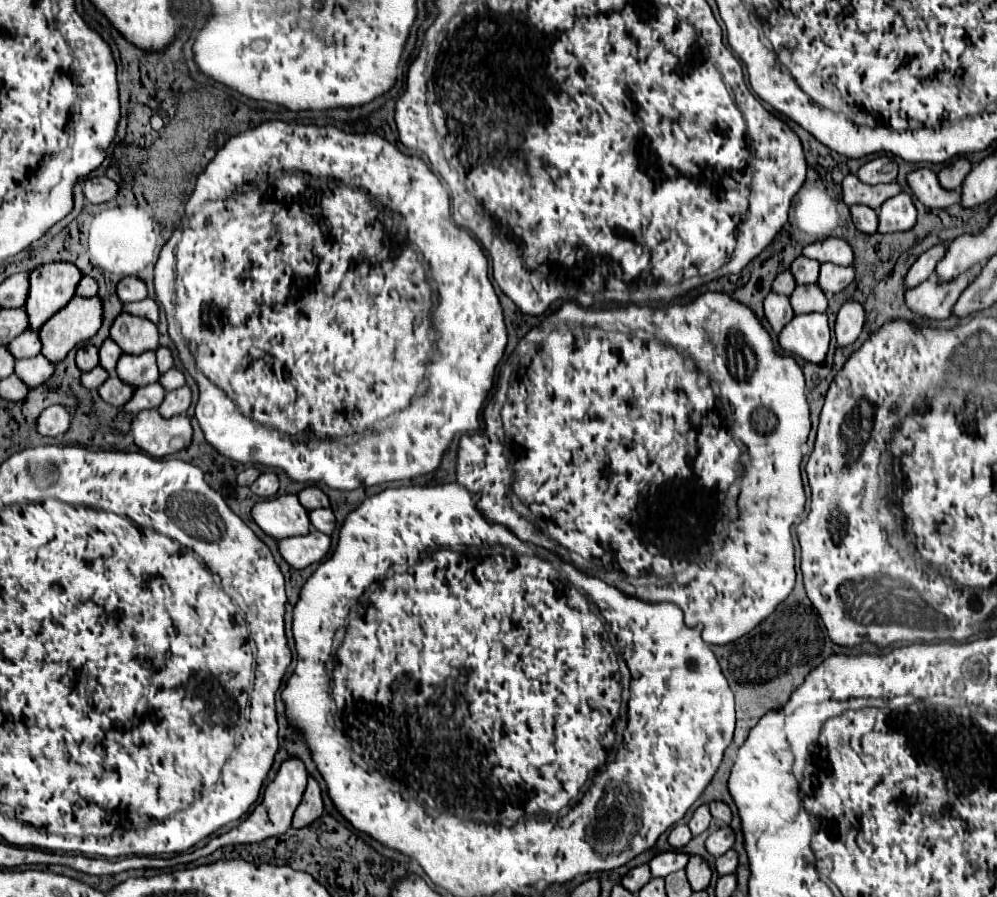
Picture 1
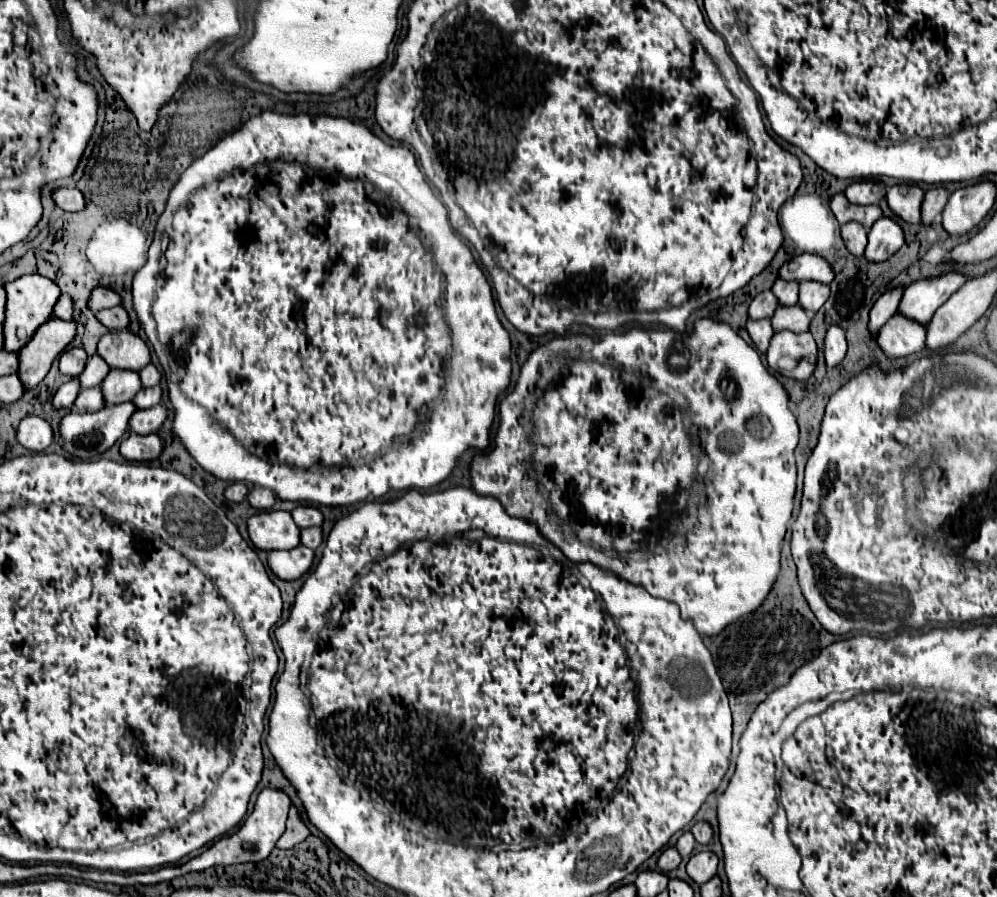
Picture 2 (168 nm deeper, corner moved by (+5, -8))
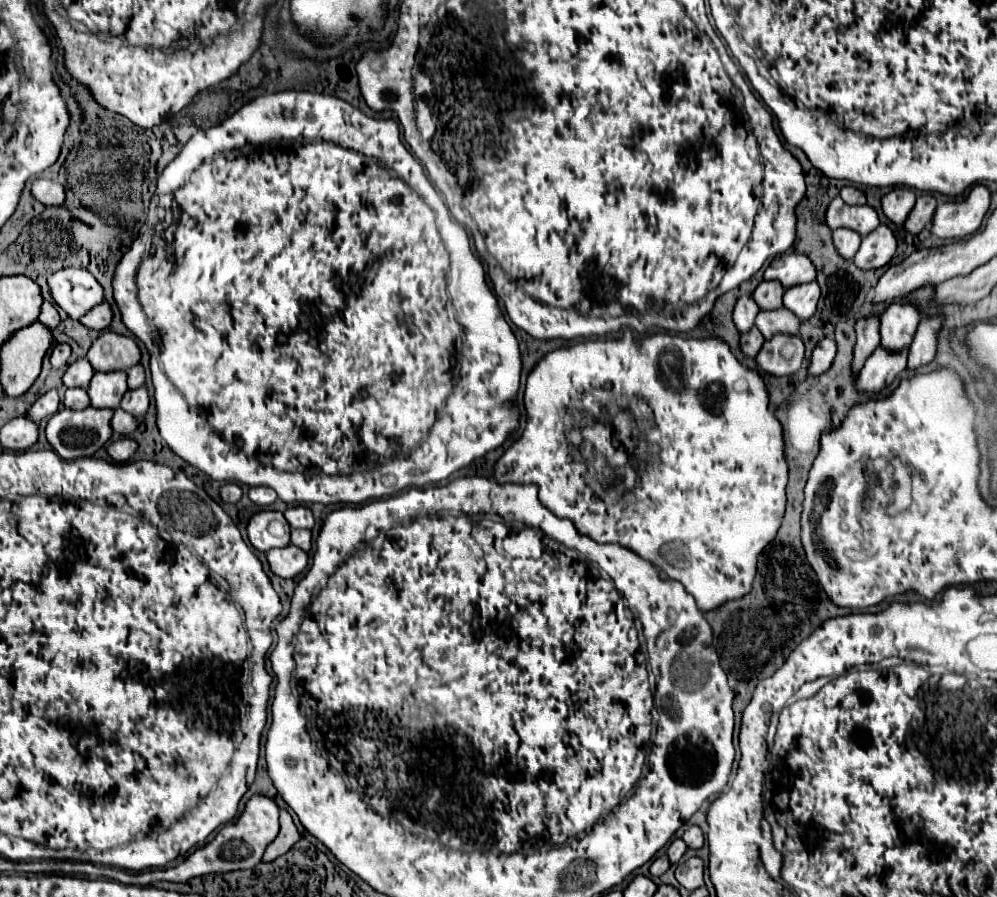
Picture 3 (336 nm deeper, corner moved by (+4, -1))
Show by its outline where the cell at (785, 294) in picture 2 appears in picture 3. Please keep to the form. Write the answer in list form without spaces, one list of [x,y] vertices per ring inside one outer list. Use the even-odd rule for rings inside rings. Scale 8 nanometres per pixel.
[[[763,280],[755,292],[753,298],[759,304],[761,310],[777,310],[781,308],[781,296],[785,294],[785,288],[781,288],[781,284],[777,284],[775,280]]]

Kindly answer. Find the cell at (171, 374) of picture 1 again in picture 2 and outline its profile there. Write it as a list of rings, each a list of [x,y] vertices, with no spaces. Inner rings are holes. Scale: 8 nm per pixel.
[[[156,385],[156,387],[140,389],[140,391],[134,395],[132,403],[134,403],[136,409],[150,409],[150,407],[158,405],[160,399],[162,399],[162,391],[160,391],[160,385]]]

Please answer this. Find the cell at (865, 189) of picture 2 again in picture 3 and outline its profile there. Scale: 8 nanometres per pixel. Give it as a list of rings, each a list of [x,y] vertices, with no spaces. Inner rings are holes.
[[[843,186],[839,196],[847,202],[847,204],[865,204],[867,198],[865,194],[859,190],[859,188],[853,188],[853,186]]]

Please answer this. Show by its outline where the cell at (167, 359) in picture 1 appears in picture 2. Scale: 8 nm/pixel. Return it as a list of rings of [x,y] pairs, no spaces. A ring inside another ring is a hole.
[[[152,363],[146,365],[146,367],[140,371],[140,381],[142,381],[142,387],[158,385],[158,383],[160,383],[160,373],[158,373],[158,369],[156,369]]]

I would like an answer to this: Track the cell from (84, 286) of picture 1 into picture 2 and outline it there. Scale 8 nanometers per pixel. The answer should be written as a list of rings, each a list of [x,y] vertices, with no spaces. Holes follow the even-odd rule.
[[[60,295],[60,299],[56,301],[54,306],[52,317],[69,321],[72,319],[73,313],[73,301],[68,295]]]

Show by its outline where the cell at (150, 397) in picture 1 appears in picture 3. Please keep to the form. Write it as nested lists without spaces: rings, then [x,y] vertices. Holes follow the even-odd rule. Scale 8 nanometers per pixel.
[[[61,408],[57,414],[49,418],[47,424],[47,440],[53,446],[53,450],[63,456],[65,460],[75,460],[83,456],[93,456],[99,448],[103,448],[109,438],[113,436],[113,428],[109,428],[109,420],[113,418],[115,410],[109,408],[85,408],[85,410],[69,410]]]

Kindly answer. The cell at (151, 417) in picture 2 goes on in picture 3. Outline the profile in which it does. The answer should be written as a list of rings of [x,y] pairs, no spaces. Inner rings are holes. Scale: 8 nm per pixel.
[[[117,408],[115,410],[115,416],[111,420],[111,426],[117,434],[131,434],[133,430],[137,430],[137,426],[141,424],[141,418],[137,416],[129,416],[129,412]]]

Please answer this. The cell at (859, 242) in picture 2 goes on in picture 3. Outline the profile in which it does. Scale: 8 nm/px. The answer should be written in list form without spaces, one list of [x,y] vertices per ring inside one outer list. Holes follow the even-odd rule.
[[[837,228],[833,230],[833,242],[835,242],[835,248],[837,252],[847,258],[847,260],[853,260],[853,256],[857,254],[857,248],[861,244],[861,234],[853,232],[851,228]]]

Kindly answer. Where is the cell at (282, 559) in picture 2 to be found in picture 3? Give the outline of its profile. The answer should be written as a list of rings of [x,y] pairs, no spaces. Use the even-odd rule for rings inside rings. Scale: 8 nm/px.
[[[289,544],[285,548],[271,548],[267,552],[267,560],[273,574],[281,578],[293,578],[307,568],[309,556],[295,544]]]

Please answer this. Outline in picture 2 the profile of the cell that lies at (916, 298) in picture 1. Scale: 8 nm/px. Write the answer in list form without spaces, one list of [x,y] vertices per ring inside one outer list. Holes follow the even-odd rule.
[[[894,315],[876,337],[878,347],[888,359],[908,357],[924,349],[924,325],[912,323],[902,315]]]

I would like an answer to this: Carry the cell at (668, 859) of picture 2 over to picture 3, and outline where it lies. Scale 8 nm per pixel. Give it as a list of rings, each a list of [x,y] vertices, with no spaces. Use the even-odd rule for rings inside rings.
[[[663,854],[663,856],[659,856],[659,858],[655,858],[655,862],[651,864],[651,868],[649,868],[649,872],[653,874],[653,876],[661,876],[663,872],[667,872],[669,870],[669,858],[667,858],[667,854]]]

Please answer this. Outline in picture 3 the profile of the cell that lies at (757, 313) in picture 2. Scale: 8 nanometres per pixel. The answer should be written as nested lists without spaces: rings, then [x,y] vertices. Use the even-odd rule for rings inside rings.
[[[751,294],[741,296],[735,304],[735,310],[733,310],[733,322],[735,322],[737,330],[747,332],[755,324],[757,312],[759,312],[759,308],[757,308],[757,302],[753,300],[753,296]]]

